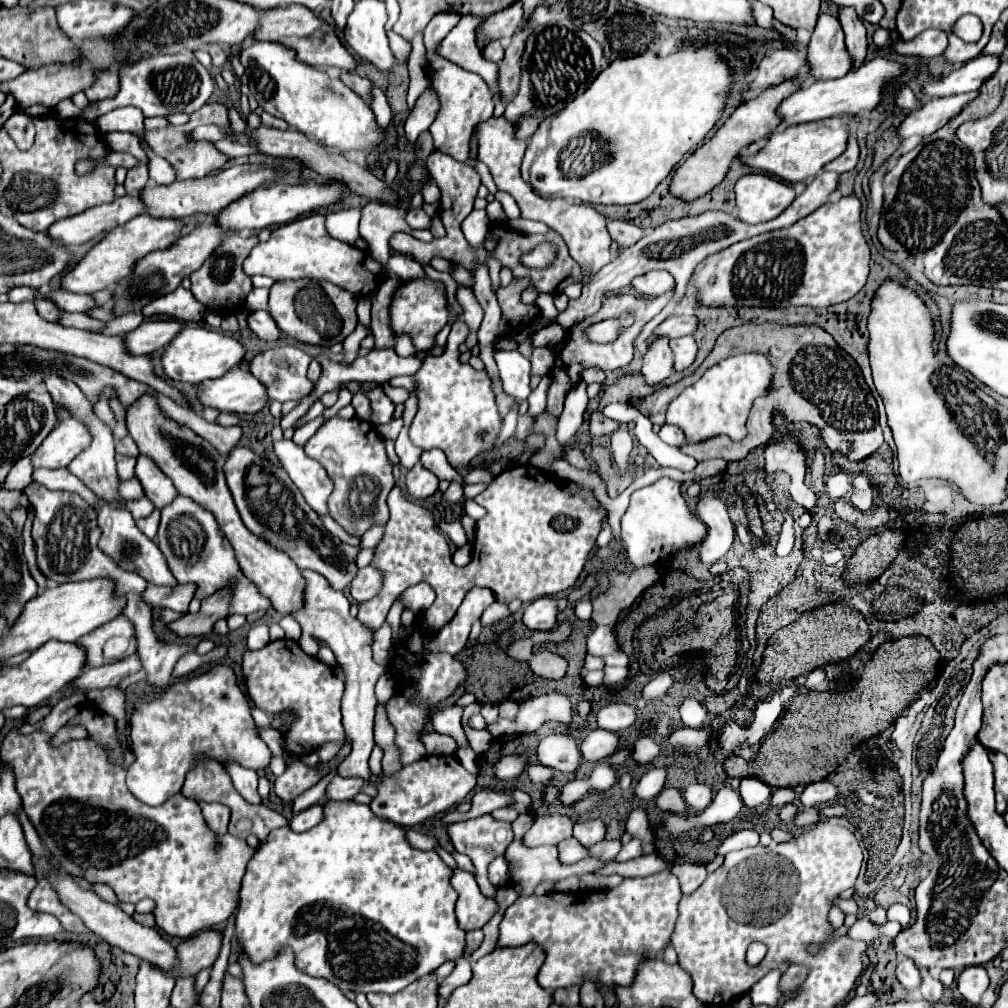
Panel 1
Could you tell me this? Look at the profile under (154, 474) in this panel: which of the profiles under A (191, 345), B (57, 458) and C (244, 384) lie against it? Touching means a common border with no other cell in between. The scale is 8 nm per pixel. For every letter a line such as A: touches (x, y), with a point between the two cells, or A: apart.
A: apart
B: apart
C: apart

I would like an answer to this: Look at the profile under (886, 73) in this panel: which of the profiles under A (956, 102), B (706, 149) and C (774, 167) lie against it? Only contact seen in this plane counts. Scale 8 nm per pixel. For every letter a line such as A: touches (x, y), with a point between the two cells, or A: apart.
A: apart
B: touches (780, 103)
C: touches (809, 122)

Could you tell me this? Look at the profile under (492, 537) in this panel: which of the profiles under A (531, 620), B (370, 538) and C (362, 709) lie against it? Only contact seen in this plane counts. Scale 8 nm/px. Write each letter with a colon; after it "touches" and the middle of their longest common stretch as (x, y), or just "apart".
A: touches (539, 598)
B: touches (380, 537)
C: touches (364, 624)

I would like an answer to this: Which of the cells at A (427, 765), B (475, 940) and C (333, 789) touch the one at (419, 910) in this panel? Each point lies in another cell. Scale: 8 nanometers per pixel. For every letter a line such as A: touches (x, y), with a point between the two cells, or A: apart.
A: touches (385, 818)
B: touches (465, 943)
C: touches (338, 800)

